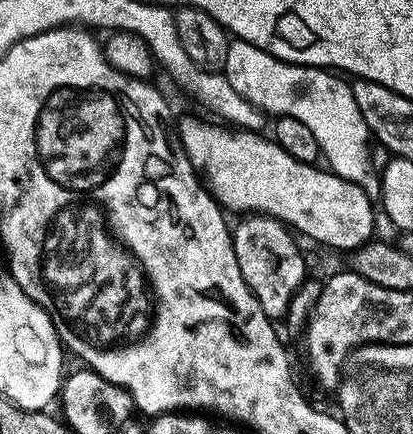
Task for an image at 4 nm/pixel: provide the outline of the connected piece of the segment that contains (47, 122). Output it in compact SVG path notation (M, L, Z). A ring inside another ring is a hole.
M92 81L58 83L58 85L52 87L52 93L46 93L46 95L48 95L48 99L44 99L42 103L38 103L40 109L38 109L36 121L32 123L32 131L36 131L36 147L38 147L38 155L44 155L44 159L46 159L46 163L48 163L48 171L50 171L50 175L52 175L54 179L58 179L60 183L70 185L70 187L88 187L88 185L94 185L96 181L102 179L102 175L106 173L106 169L108 169L108 165L110 165L110 161L112 161L112 157L114 157L114 153L116 153L116 145L118 145L120 131L122 131L122 123L124 123L124 115L122 115L122 109L120 109L120 107L128 107L128 105L122 101L122 95L118 95L118 93L114 93L114 91L110 89L110 83L108 83L108 87L106 87L106 85L94 85Z

